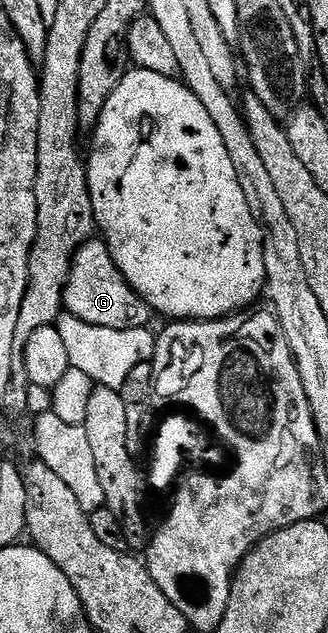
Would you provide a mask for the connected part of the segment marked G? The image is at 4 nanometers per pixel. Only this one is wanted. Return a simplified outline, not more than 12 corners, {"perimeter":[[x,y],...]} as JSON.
{"perimeter":[[109,246],[73,257],[64,310],[103,329],[139,329],[149,307]]}

